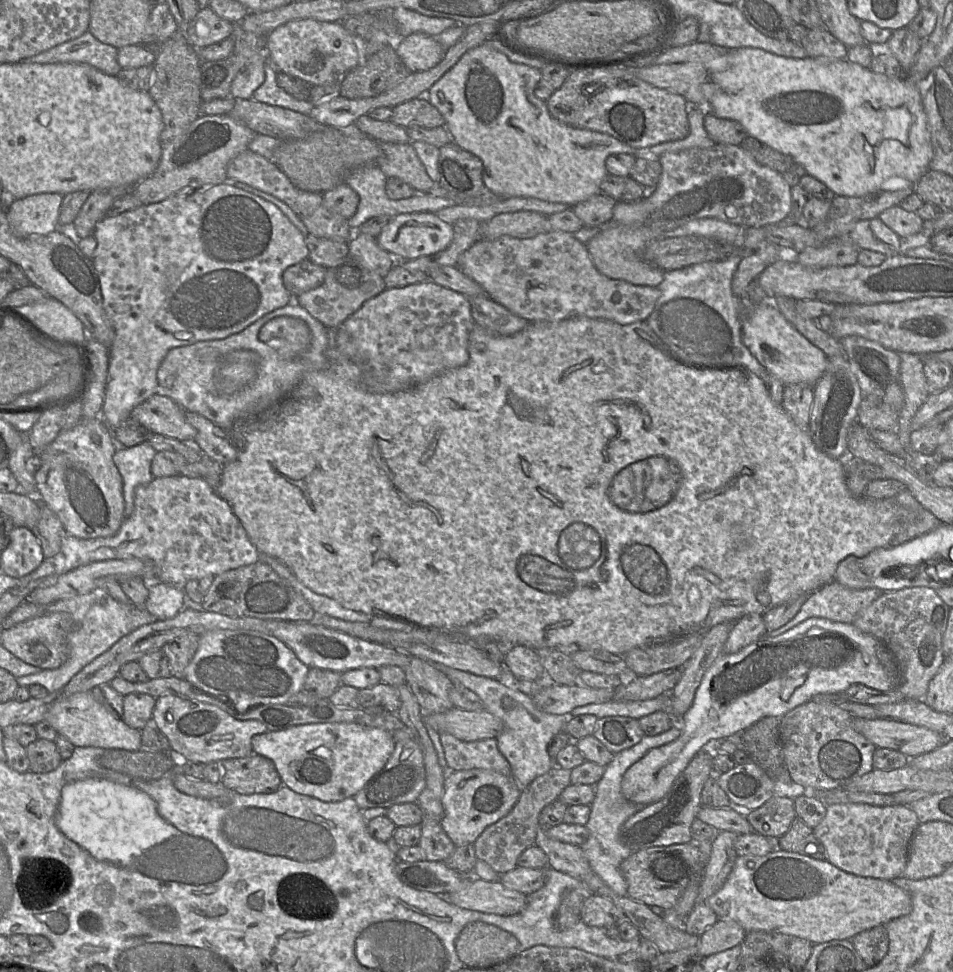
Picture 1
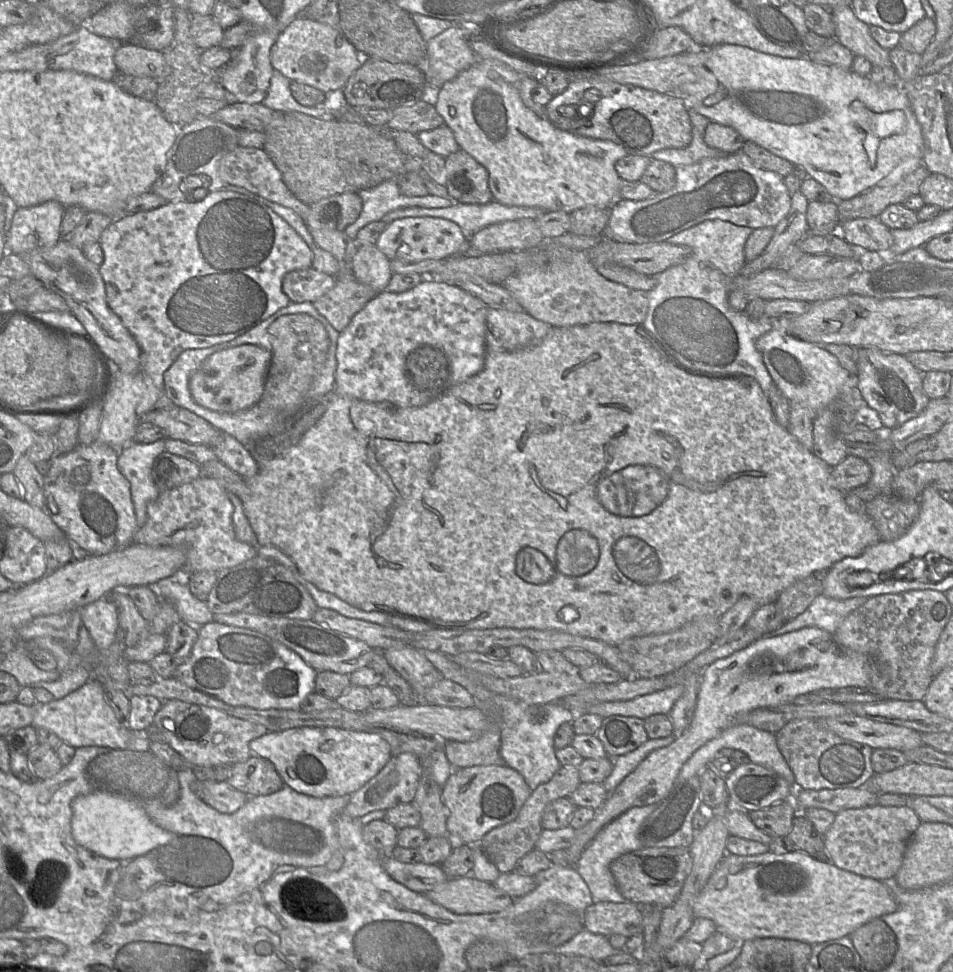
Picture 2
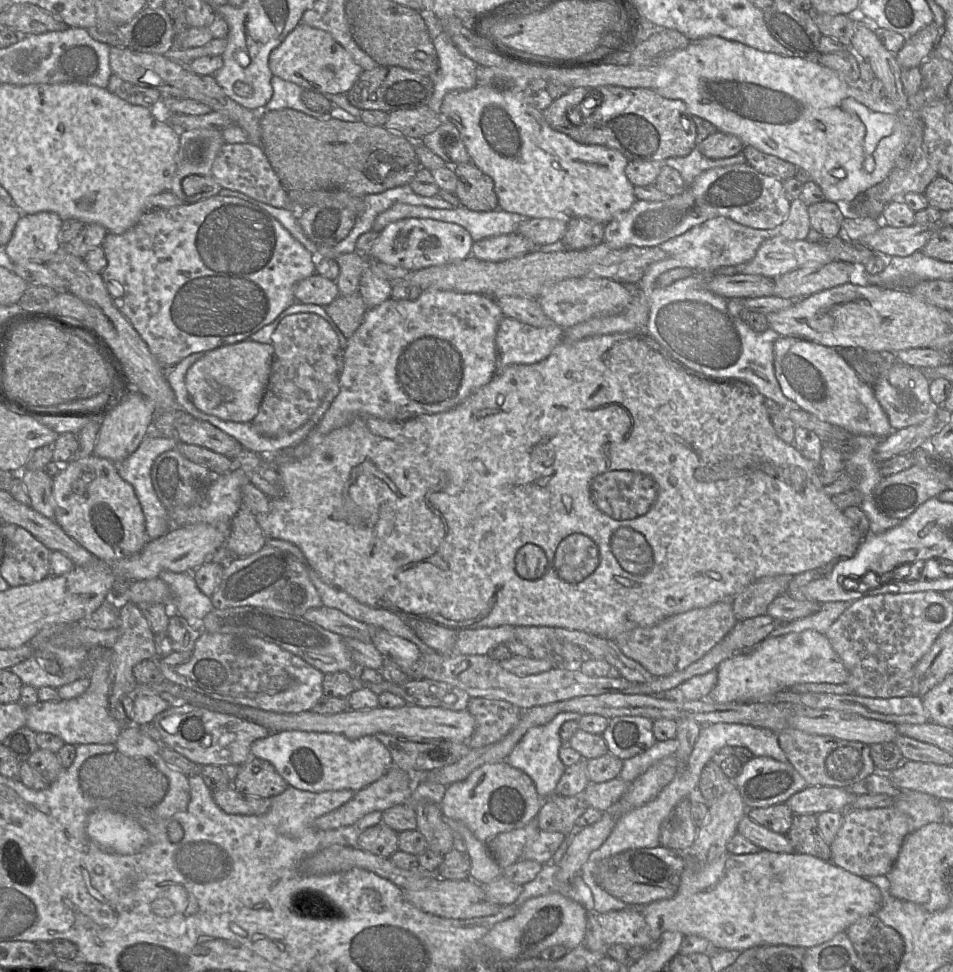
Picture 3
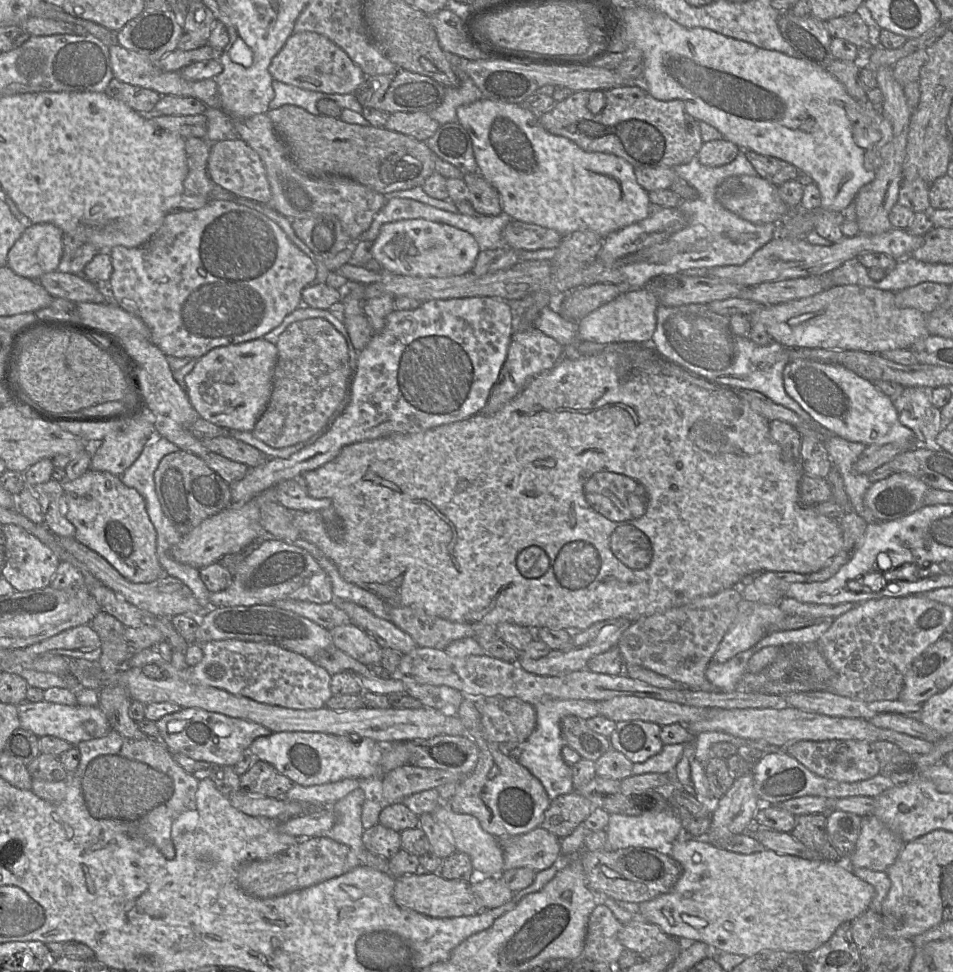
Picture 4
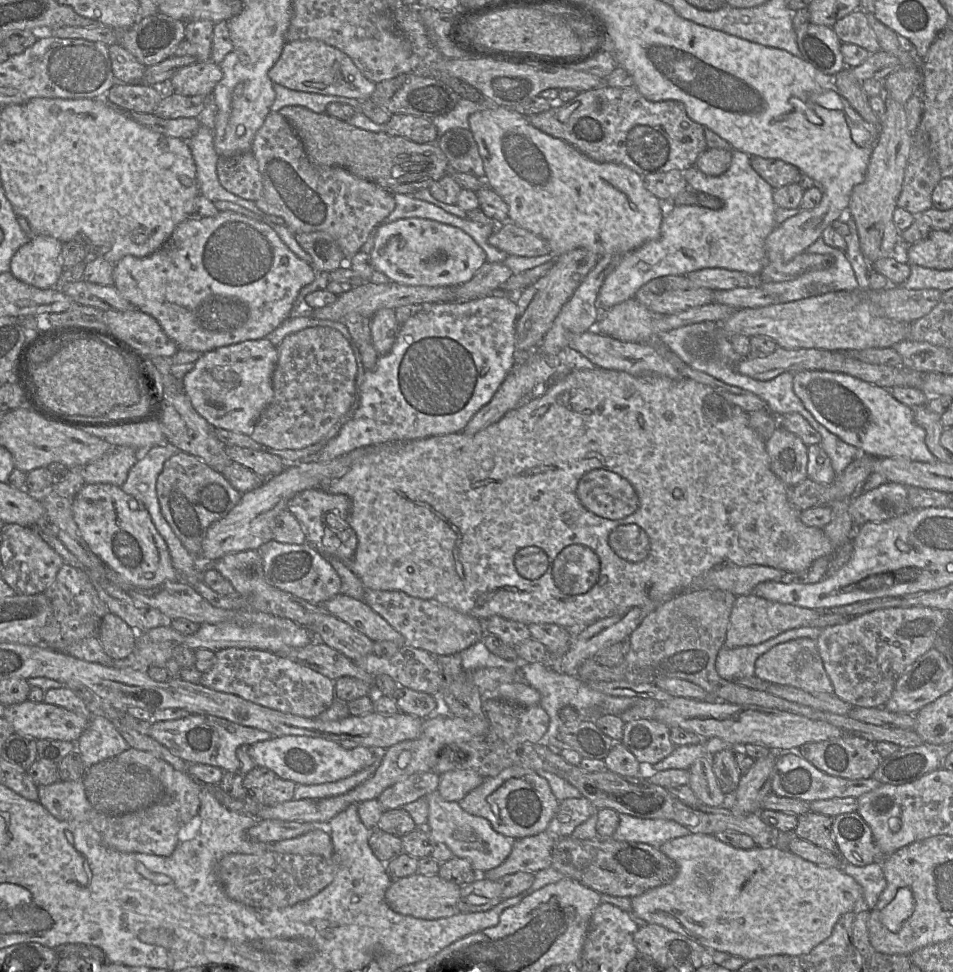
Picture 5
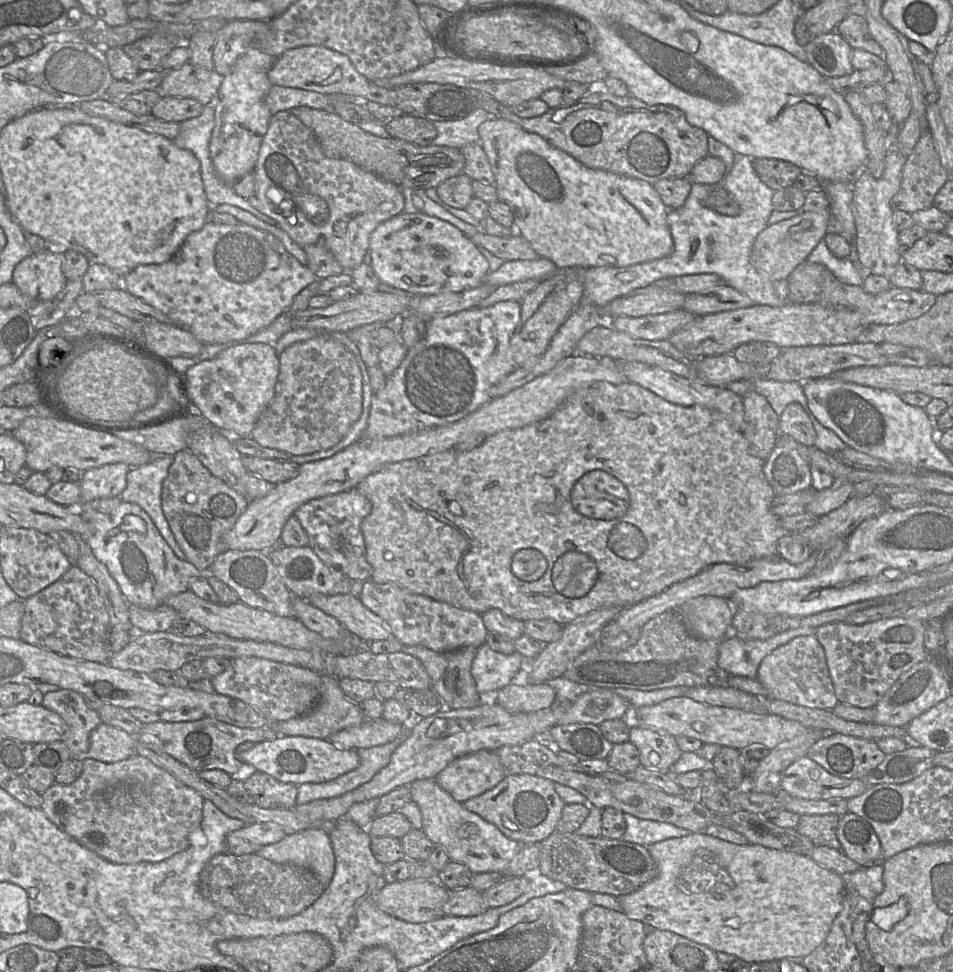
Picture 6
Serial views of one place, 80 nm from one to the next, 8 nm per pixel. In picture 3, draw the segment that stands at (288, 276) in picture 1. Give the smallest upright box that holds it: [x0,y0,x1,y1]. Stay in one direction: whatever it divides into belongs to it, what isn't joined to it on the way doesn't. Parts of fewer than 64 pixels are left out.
[294,273,339,307]

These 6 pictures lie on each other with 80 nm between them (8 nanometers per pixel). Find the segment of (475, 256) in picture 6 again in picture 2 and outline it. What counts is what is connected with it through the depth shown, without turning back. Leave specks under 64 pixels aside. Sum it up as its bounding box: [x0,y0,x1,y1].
[376,217,468,263]

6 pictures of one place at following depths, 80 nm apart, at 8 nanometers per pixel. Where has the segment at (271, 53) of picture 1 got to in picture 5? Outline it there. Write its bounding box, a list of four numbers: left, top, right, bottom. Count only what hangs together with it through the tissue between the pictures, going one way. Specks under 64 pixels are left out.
[268,39,376,101]

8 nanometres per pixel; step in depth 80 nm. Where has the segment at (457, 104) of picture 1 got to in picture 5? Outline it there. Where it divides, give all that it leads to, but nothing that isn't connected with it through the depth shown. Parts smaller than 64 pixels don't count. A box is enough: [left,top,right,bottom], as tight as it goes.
[469,106,666,259]

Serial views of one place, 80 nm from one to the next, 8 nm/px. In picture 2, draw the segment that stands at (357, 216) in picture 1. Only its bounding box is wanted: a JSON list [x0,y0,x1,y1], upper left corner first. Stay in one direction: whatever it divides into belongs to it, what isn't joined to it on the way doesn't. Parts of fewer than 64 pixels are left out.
[346,179,452,239]

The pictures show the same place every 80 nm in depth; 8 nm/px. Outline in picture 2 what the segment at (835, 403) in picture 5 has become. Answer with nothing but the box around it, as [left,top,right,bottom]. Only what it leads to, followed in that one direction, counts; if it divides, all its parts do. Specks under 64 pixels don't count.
[756,321,865,414]

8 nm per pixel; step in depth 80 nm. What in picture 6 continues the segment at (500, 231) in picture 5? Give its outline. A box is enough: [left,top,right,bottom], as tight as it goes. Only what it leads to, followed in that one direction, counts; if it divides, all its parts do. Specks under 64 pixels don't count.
[471,230,540,260]

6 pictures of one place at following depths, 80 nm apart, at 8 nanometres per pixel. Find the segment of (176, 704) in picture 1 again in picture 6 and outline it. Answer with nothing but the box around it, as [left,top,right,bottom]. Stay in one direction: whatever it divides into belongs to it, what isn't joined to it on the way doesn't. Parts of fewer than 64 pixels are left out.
[134,716,279,775]

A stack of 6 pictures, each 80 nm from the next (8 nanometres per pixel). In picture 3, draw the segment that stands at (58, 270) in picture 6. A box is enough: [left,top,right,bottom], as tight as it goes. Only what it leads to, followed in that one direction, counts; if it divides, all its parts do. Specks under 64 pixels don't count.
[5,212,62,264]

